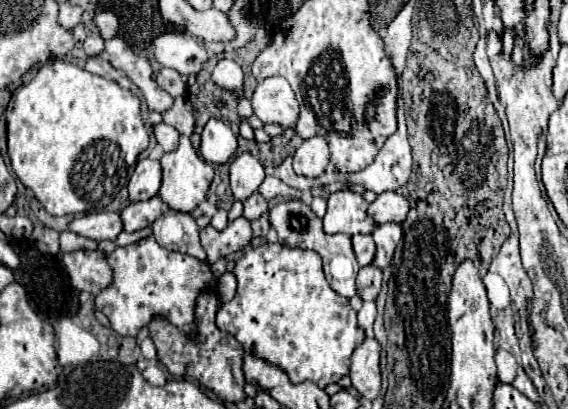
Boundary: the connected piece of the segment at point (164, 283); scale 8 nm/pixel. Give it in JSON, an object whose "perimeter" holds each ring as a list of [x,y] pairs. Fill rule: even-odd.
{"perimeter":[[[152,235],[136,243],[130,243],[126,247],[116,247],[116,251],[108,255],[108,263],[114,271],[114,281],[108,289],[96,295],[96,309],[108,317],[110,327],[118,335],[136,337],[140,327],[148,325],[148,321],[152,319],[152,313],[164,313],[168,321],[172,321],[174,325],[180,325],[180,329],[188,329],[188,325],[192,325],[192,301],[196,301],[196,293],[200,293],[200,289],[212,289],[212,291],[216,289],[216,277],[210,273],[208,263],[196,261],[194,257],[188,257],[188,255],[168,251],[160,247]]]}

